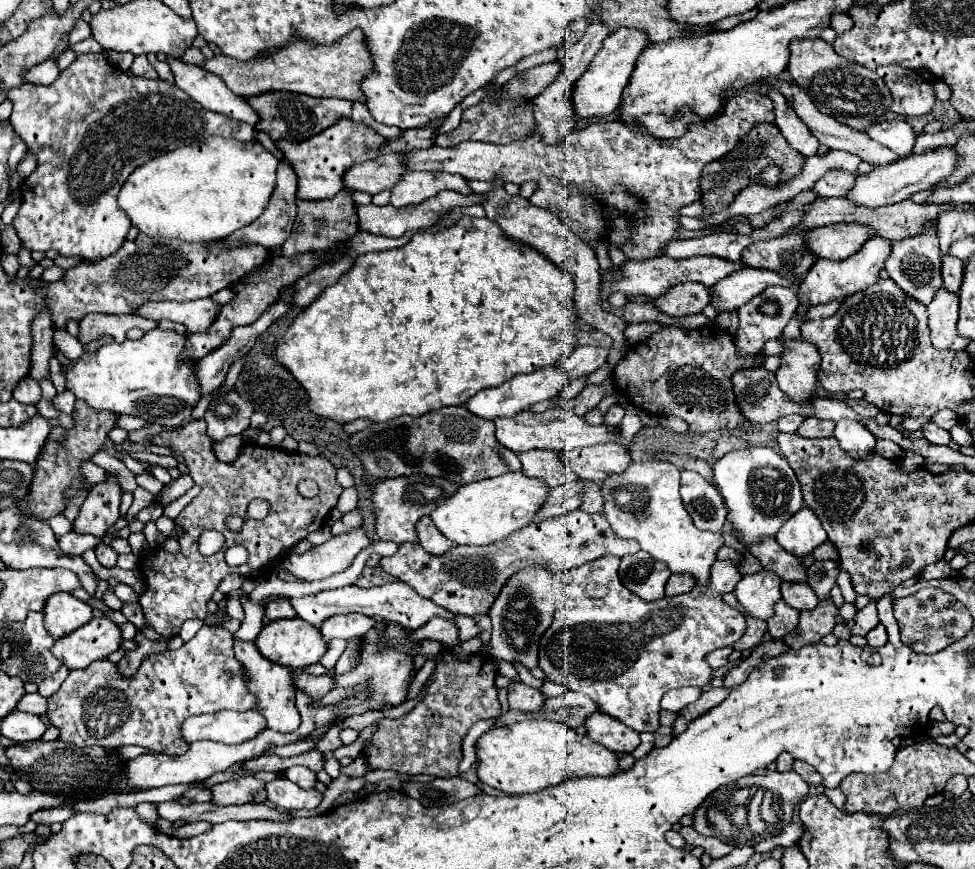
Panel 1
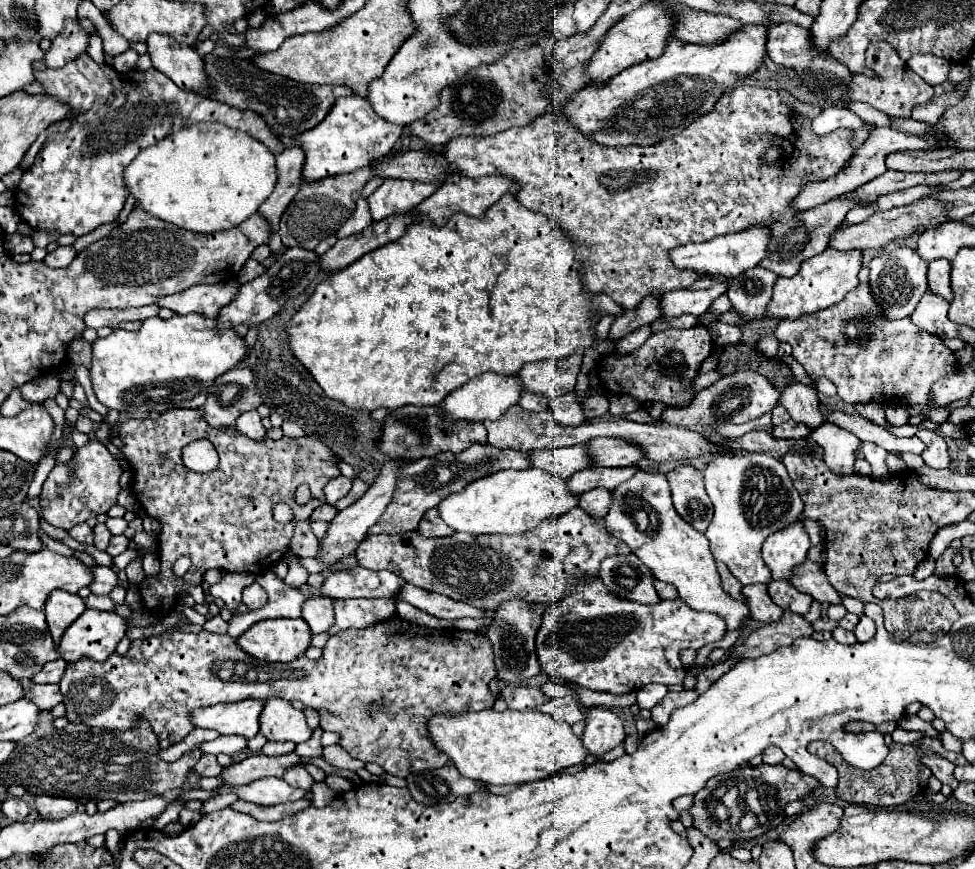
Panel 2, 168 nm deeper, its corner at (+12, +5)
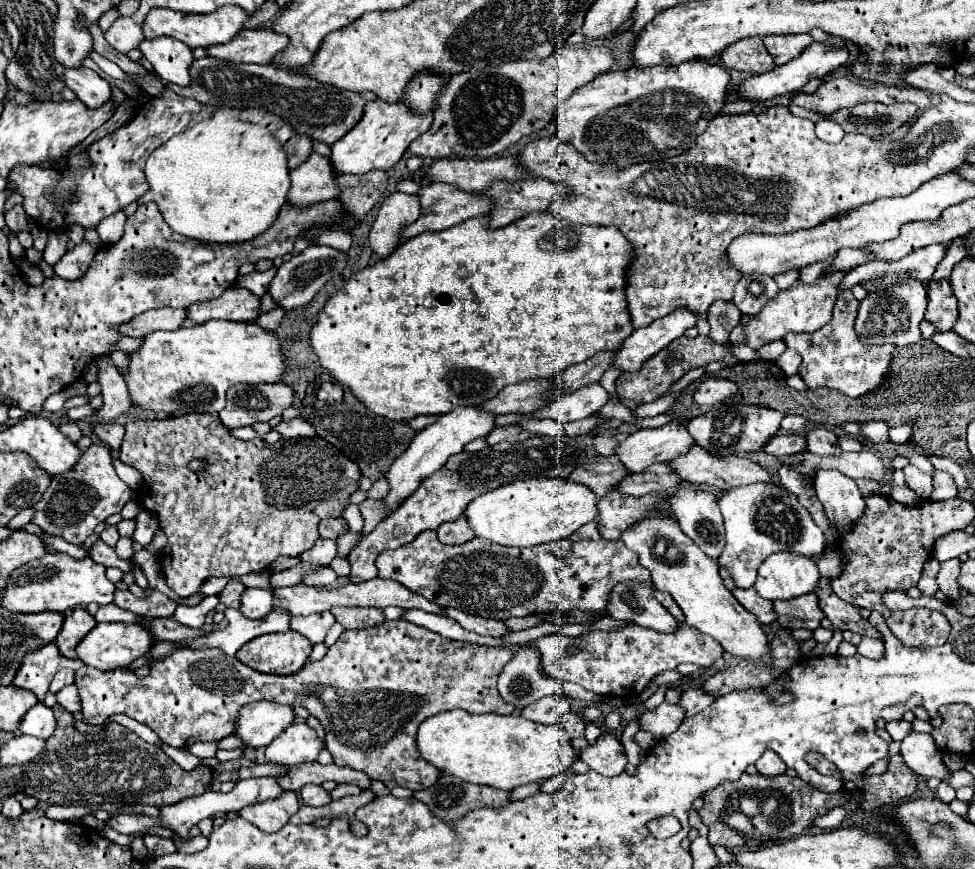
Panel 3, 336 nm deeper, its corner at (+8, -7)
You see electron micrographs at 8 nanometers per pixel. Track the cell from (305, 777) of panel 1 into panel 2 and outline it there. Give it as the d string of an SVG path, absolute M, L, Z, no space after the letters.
M303 765L287 767L287 769L285 769L283 779L285 779L291 787L299 787L299 789L305 789L305 791L309 791L309 789L311 789L311 785L313 785L313 777L305 771L305 767L303 767Z

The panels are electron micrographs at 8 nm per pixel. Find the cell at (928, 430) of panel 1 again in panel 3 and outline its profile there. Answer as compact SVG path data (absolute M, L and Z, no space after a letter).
M937 471L933 475L933 493L931 493L931 501L945 501L945 499L953 499L957 497L957 487L955 481L949 473Z

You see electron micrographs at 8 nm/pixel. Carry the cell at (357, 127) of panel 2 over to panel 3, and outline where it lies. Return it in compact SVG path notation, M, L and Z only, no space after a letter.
M375 99L375 101L367 103L361 123L357 123L357 127L353 127L353 131L349 131L349 135L345 135L343 139L339 139L337 143L331 145L329 159L333 163L333 169L339 175L345 175L345 173L363 175L373 169L389 171L401 159L401 155L411 145L411 141L415 141L419 135L427 133L431 129L431 125L433 125L433 111L421 115L421 113L415 113L405 103L387 103L387 101Z

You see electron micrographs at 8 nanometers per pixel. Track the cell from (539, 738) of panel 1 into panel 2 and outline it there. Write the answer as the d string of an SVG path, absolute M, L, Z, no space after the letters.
M485 709L481 713L461 713L461 715L435 715L429 719L429 731L431 739L439 749L443 749L449 759L455 763L461 775L487 783L487 785L523 785L539 779L547 779L555 773L561 773L563 769L583 763L589 751L581 743L577 735L573 735L571 725L555 719L549 713L539 713L539 711L503 711L497 713L493 709Z

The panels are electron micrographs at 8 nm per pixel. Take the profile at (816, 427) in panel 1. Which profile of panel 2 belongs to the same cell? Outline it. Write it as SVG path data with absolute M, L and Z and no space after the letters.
M789 419L789 421L773 427L771 435L777 437L777 439L807 439L811 435L811 429L805 427L803 423L797 423L797 421Z

